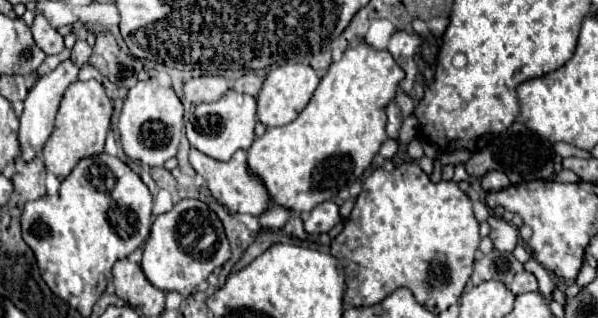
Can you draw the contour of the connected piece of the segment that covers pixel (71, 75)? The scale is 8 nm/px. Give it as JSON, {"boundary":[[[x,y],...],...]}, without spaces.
{"boundary":[[[63,60],[55,70],[51,70],[49,74],[41,76],[37,80],[37,84],[29,90],[27,98],[25,98],[25,110],[21,114],[21,128],[19,128],[19,142],[25,146],[25,150],[21,152],[21,158],[23,160],[31,160],[35,158],[37,150],[45,144],[45,140],[51,136],[53,132],[53,124],[55,124],[55,114],[57,114],[57,108],[59,108],[59,102],[67,90],[67,86],[71,82],[77,80],[77,74],[79,74],[79,66],[69,60]]]}

